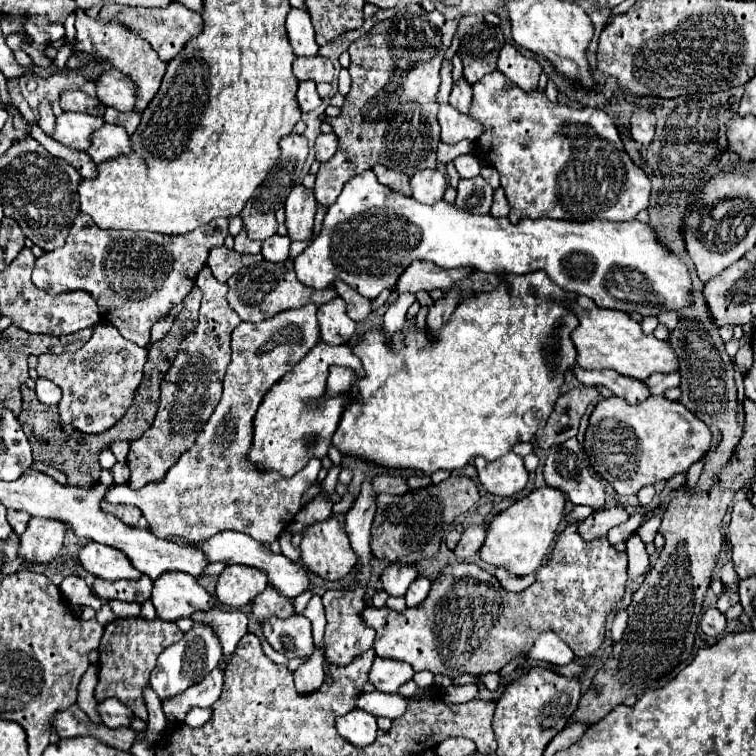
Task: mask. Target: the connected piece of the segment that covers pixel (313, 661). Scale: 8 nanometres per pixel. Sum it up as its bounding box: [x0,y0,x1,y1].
[293,649,323,695]

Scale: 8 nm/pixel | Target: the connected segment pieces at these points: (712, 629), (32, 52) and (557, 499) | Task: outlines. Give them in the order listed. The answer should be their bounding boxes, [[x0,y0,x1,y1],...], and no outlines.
[[701,609,725,637],[21,43,51,67],[479,485,565,577]]

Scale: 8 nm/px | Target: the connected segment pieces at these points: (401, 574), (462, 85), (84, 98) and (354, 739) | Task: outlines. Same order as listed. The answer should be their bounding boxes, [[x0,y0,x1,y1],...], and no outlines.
[[381,563,419,595],[449,79,471,115],[61,91,105,117],[337,709,377,747]]

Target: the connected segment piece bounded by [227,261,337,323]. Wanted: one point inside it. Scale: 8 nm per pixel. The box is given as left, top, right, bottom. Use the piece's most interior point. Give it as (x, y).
(256, 294)

